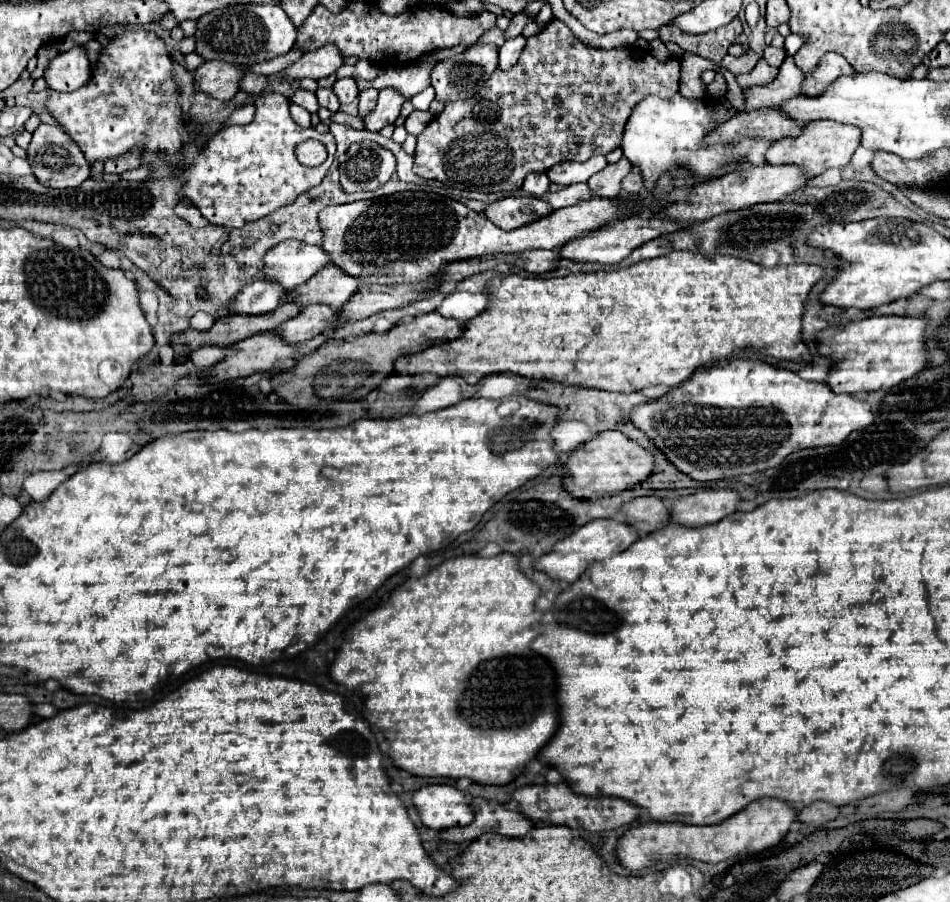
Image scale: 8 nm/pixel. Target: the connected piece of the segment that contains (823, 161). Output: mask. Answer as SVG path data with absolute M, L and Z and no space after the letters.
M813 121L805 123L805 129L801 131L799 137L795 139L787 137L775 141L771 149L765 153L765 159L769 165L801 165L805 173L815 177L825 169L845 167L851 161L855 149L859 147L859 141L861 141L861 131L855 129L853 125L843 125L837 121Z

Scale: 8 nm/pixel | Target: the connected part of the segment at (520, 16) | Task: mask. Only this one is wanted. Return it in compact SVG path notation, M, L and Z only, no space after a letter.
M523 11L517 13L517 15L513 15L513 19L511 19L511 27L505 31L505 33L507 33L507 39L521 35L523 27L525 27L527 23L531 23L531 21L535 21L535 17L529 17L529 15L523 13Z

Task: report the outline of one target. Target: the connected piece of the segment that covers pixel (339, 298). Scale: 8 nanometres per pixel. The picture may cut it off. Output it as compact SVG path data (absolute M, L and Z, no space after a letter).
M327 265L317 271L311 281L301 285L301 289L287 291L283 301L297 301L297 305L333 305L333 309L343 307L349 297L357 291L361 281L343 273L335 265Z

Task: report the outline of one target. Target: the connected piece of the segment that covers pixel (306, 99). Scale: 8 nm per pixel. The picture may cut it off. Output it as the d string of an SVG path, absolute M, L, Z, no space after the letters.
M297 89L291 97L291 101L309 111L311 114L316 113L320 108L315 93L304 89Z

